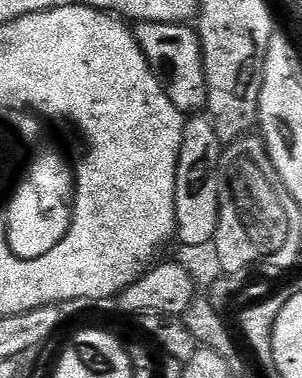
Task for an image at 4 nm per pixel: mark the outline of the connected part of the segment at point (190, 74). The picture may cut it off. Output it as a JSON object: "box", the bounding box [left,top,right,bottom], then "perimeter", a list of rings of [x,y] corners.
{"box":[135,22,207,113],"perimeter":[[[136,22],[135,40],[147,64],[165,89],[169,101],[182,113],[199,113],[207,106],[207,82],[198,30],[187,23]]]}

